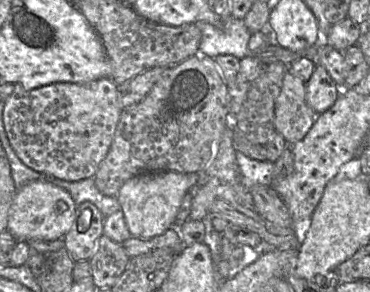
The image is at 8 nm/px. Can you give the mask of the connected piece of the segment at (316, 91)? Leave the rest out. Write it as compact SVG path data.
M316 65L306 83L306 101L317 113L323 113L333 106L340 94L338 85L322 65Z

